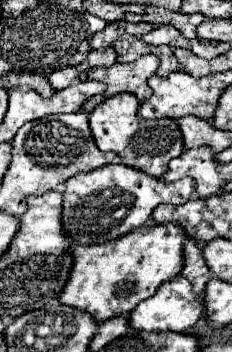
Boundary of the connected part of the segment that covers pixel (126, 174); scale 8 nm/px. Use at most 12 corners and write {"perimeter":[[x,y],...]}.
{"perimeter":[[121,163],[71,177],[61,223],[73,245],[149,225],[183,205],[193,181],[153,179]]}

